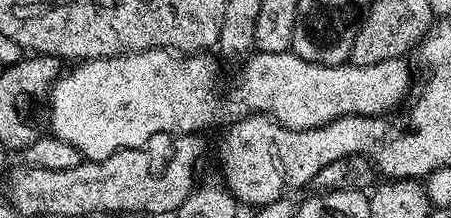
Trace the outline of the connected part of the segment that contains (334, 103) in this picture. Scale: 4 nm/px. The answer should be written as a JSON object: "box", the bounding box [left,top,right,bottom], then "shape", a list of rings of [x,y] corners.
{"box":[231,52,411,130],"shape":[[[255,52],[246,59],[247,62],[243,66],[243,71],[239,74],[239,87],[231,94],[231,106],[236,110],[236,115],[246,116],[248,114],[266,114],[269,118],[274,118],[276,122],[280,122],[283,126],[288,126],[291,130],[308,130],[309,128],[317,128],[329,124],[335,118],[344,118],[345,116],[353,116],[354,114],[387,114],[394,111],[400,105],[399,101],[403,97],[408,97],[407,89],[411,86],[411,70],[407,67],[408,59],[406,57],[390,58],[381,64],[373,64],[372,66],[352,66],[344,64],[341,66],[322,66],[321,64],[313,64],[309,60],[301,60],[293,52],[285,54],[264,54]]]}

